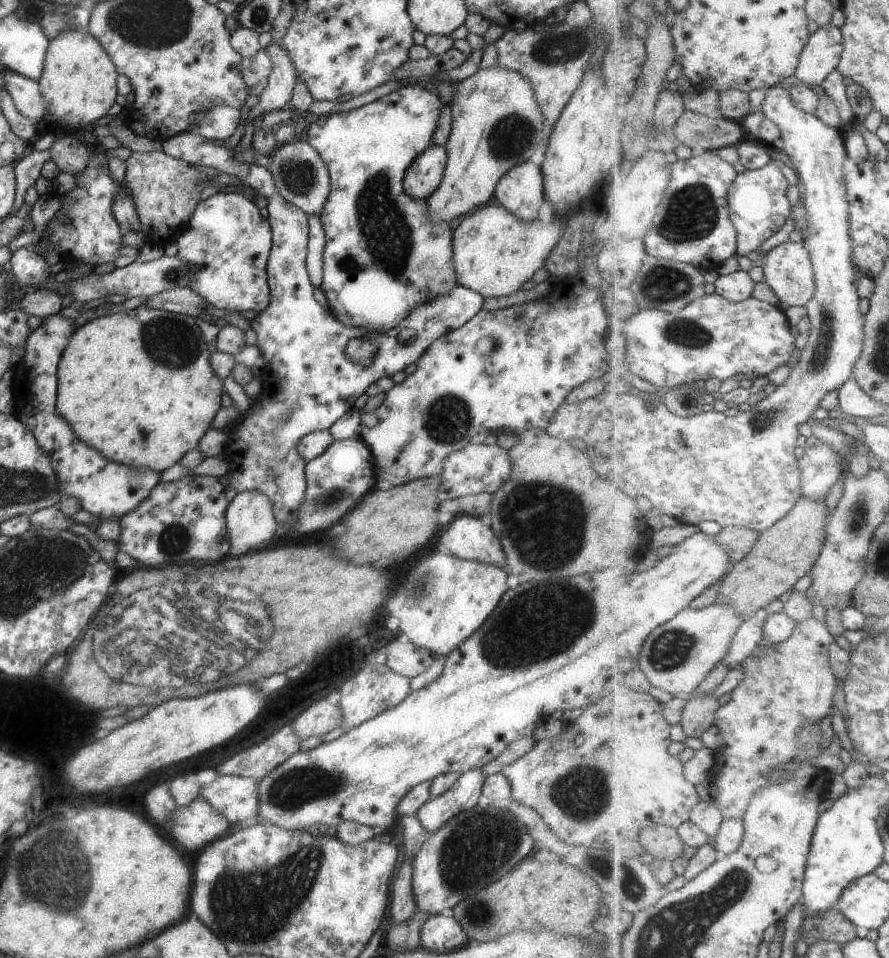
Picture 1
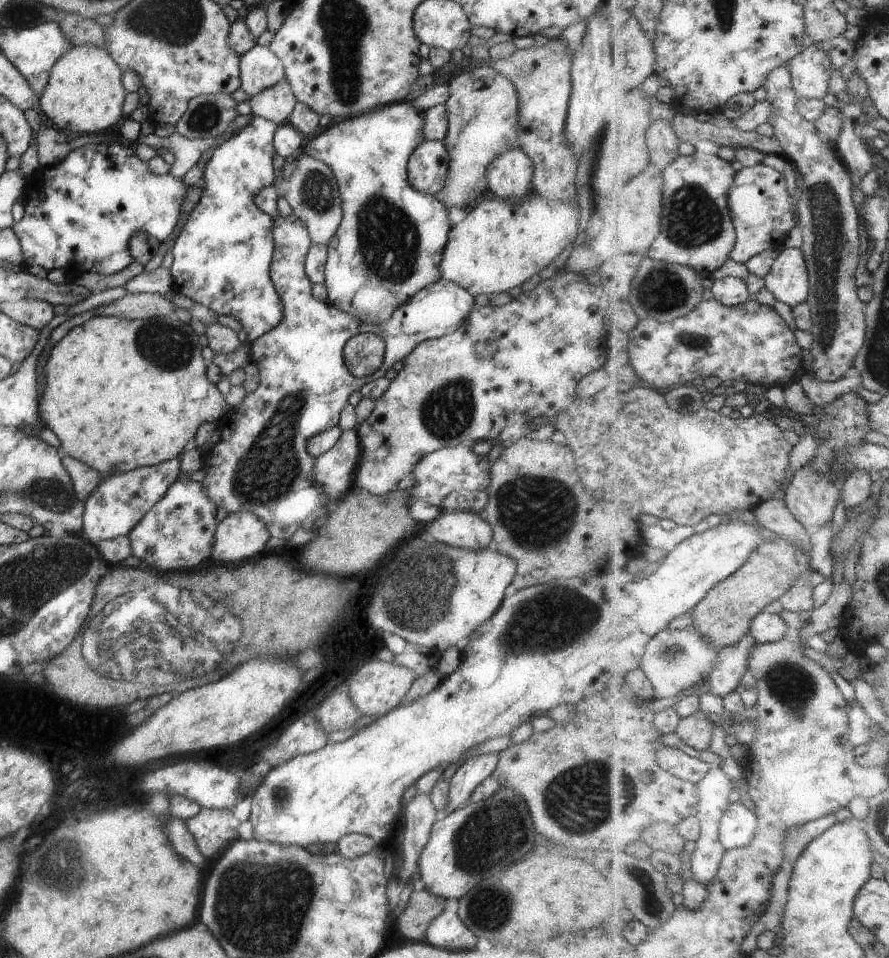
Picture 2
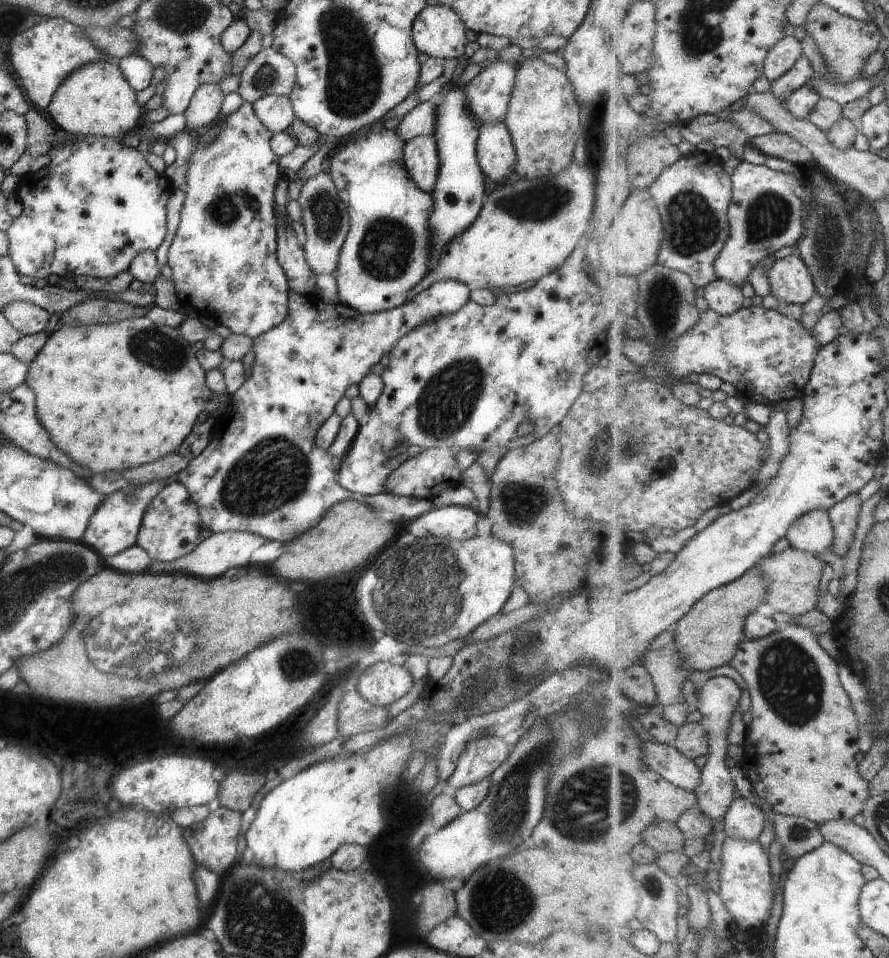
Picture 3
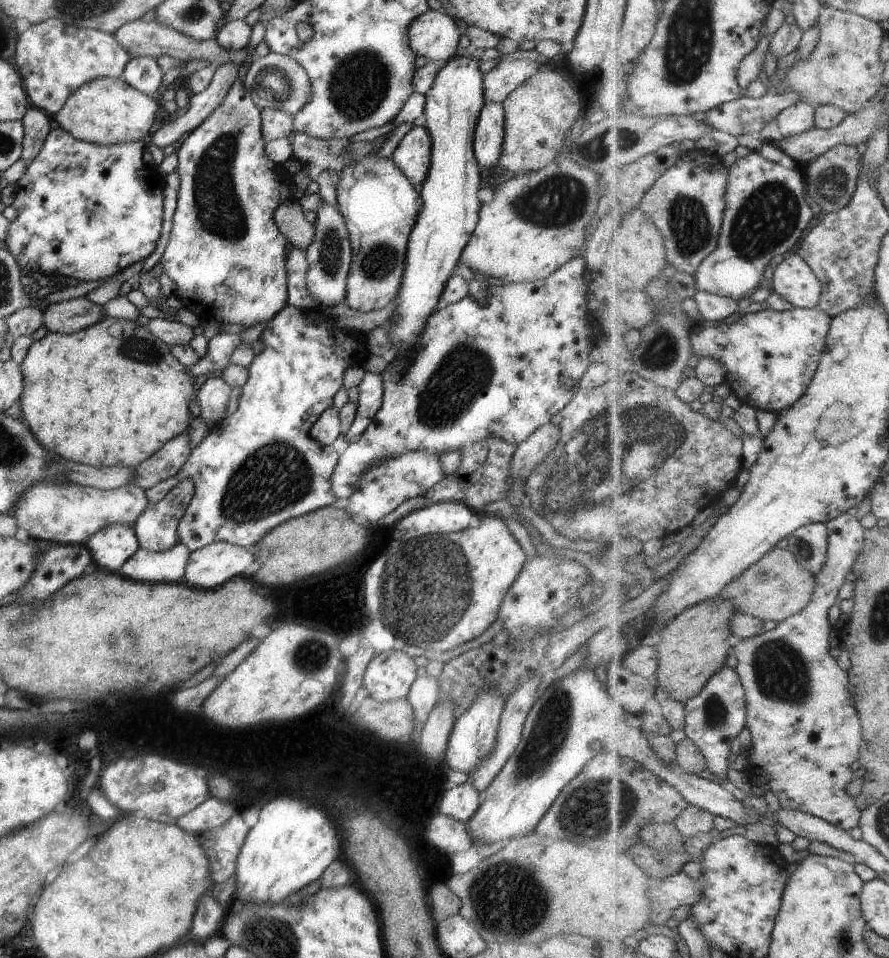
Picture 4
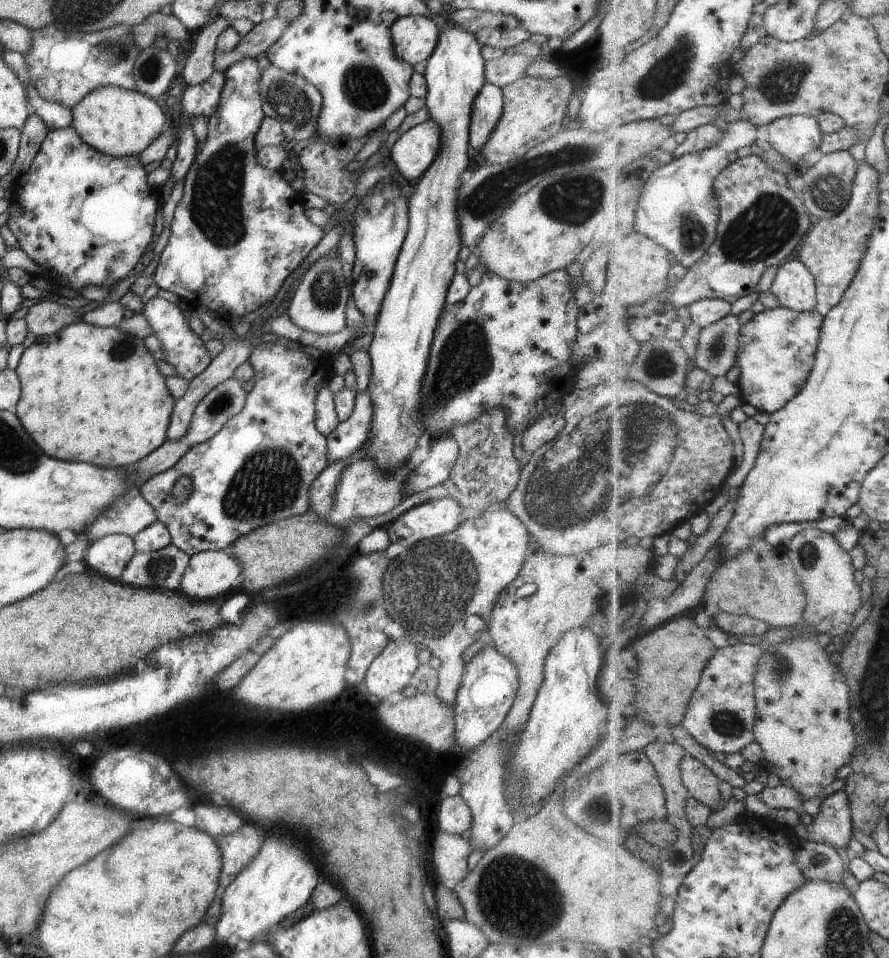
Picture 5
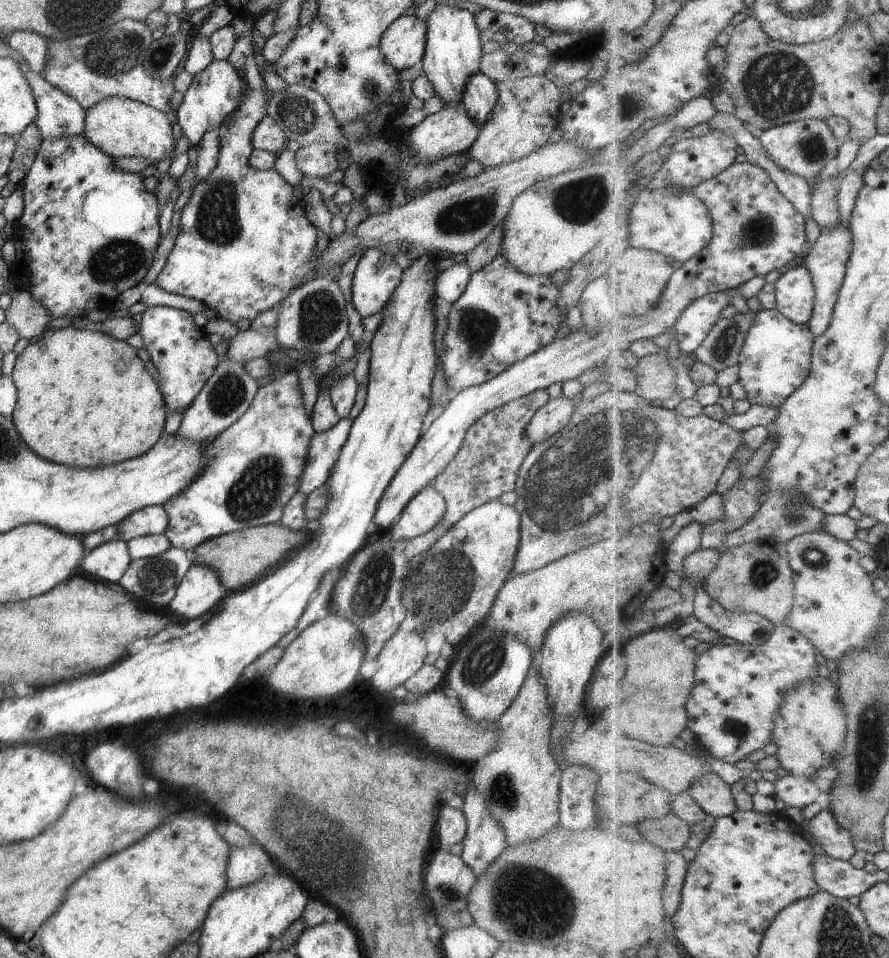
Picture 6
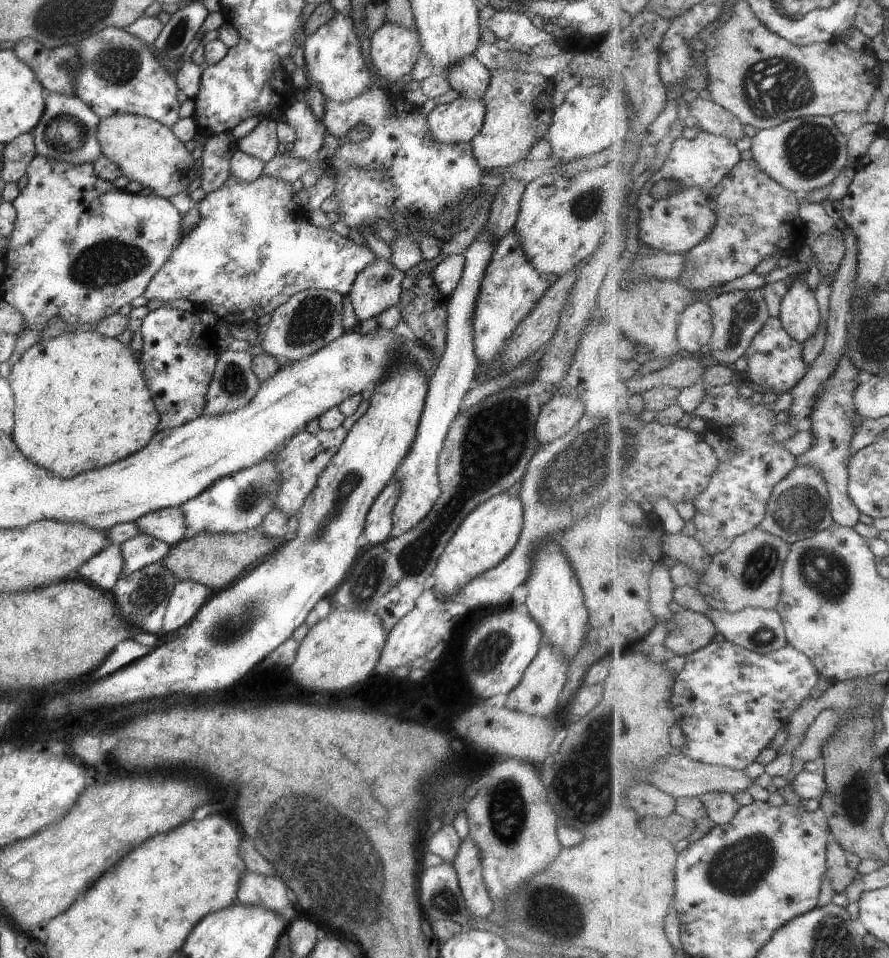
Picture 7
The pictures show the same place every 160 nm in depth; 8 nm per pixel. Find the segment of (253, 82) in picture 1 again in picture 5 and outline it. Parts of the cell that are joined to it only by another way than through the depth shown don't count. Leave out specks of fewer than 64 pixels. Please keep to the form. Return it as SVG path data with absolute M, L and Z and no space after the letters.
M271 63L260 71L258 91L264 116L277 119L284 136L289 140L315 137L316 120L322 101L317 88L314 88L308 80L293 73L286 73Z

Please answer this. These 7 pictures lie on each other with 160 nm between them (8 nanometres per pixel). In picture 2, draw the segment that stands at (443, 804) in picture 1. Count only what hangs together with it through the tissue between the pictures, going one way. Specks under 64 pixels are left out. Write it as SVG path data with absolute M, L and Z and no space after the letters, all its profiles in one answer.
M495 753L467 758L448 780L447 806L441 812L436 812L436 817L441 819L466 804L473 788L495 771L498 760L499 756Z

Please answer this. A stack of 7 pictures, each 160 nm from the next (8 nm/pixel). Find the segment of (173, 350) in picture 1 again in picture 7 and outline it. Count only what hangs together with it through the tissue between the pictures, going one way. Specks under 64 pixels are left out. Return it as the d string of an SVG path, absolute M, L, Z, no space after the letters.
M75 331L72 333L61 332L59 335L47 339L39 339L19 357L17 362L11 366L11 370L6 377L11 385L14 398L14 423L12 426L11 437L15 446L21 451L27 460L34 465L45 470L51 470L51 474L59 478L71 478L77 472L83 472L94 468L99 468L115 461L125 458L131 453L137 452L143 448L151 437L156 433L156 426L159 415L155 410L149 389L146 387L145 379L142 377L138 360L135 358L136 353L124 344L121 344L115 337L106 337L99 335L97 331Z

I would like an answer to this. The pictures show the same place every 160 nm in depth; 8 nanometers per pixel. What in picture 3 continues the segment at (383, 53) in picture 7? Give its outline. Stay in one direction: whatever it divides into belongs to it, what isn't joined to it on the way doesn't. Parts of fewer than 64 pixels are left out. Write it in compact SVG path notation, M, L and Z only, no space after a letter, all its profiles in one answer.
M441 3L425 6L415 16L411 38L418 53L437 59L457 59L464 54L466 27L451 8Z

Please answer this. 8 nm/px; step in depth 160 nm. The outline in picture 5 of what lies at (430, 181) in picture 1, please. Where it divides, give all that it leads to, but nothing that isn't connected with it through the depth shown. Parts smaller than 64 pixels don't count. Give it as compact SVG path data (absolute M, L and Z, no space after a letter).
M427 119L399 135L390 149L389 159L405 180L415 180L436 157L439 145L440 128Z

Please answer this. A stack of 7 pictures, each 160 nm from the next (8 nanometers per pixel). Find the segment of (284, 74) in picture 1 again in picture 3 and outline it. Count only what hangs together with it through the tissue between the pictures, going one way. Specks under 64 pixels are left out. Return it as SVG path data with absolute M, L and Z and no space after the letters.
M267 95L251 104L255 117L271 134L283 132L293 122L291 104L285 96Z

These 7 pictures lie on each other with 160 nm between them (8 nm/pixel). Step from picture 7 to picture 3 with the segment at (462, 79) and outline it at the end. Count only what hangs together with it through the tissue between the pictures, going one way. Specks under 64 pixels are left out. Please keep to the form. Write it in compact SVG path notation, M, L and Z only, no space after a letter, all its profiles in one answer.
M503 121L481 124L475 148L481 173L491 182L499 183L514 173L515 152Z

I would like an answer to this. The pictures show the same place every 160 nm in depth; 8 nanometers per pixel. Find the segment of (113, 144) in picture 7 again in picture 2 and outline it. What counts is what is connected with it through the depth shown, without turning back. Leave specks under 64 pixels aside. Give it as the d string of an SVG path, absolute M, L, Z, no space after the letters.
M73 46L57 58L39 97L39 108L53 128L90 135L109 128L121 120L125 88L121 84L123 70L109 57L104 48Z

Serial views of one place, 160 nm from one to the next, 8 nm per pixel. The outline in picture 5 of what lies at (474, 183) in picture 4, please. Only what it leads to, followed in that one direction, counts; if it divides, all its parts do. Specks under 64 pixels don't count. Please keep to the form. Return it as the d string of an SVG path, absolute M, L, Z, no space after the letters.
M452 27L447 28L447 30L442 30L439 33L435 48L433 52L426 58L426 66L423 72L423 76L426 82L426 93L424 94L425 103L424 106L428 112L428 118L432 121L435 121L440 128L440 145L436 150L436 157L433 158L431 164L420 174L417 184L412 188L412 193L408 198L408 229L400 246L394 269L392 272L392 279L390 280L389 288L385 293L384 299L382 300L379 312L376 314L377 324L375 326L370 326L371 340L367 346L368 355L370 358L370 375L368 382L368 393L370 396L370 401L373 409L373 416L370 420L369 432L366 435L366 440L361 444L359 450L364 454L363 459L371 459L374 462L374 465L381 469L382 471L395 471L399 467L403 466L409 458L409 453L415 448L415 442L420 437L424 430L424 426L420 421L420 390L422 378L424 377L428 356L429 356L429 347L431 346L431 339L433 338L433 333L437 324L437 319L441 309L445 302L445 295L452 279L452 276L455 274L455 262L457 262L457 252L462 247L460 241L460 232L459 232L459 221L457 220L457 209L456 209L456 198L457 198L457 189L461 186L462 177L466 174L467 164L469 164L469 154L467 154L467 144L468 144L468 128L470 121L470 114L473 104L473 99L477 96L477 93L481 90L481 87L485 84L486 80L484 77L484 61L481 57L481 45L475 40L475 37L470 32L462 31L460 28Z

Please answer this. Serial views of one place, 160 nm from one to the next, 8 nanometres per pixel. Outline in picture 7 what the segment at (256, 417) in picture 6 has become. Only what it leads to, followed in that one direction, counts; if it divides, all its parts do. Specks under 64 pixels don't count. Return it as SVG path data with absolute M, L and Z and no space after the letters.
M270 452L250 467L214 480L205 490L178 505L184 522L181 539L188 539L195 533L240 533L259 528L264 516L273 508L278 491L280 476L274 468L275 460L276 453Z

